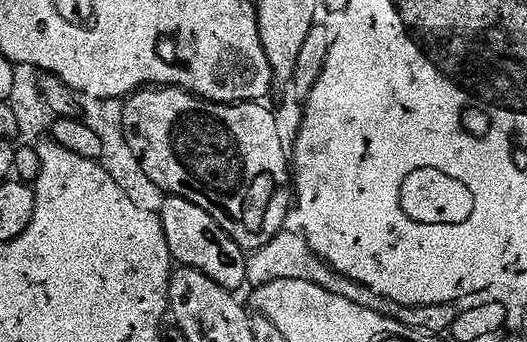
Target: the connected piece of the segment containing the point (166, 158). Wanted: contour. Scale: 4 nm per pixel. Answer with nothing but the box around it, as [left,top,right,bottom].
[123,86,292,252]

